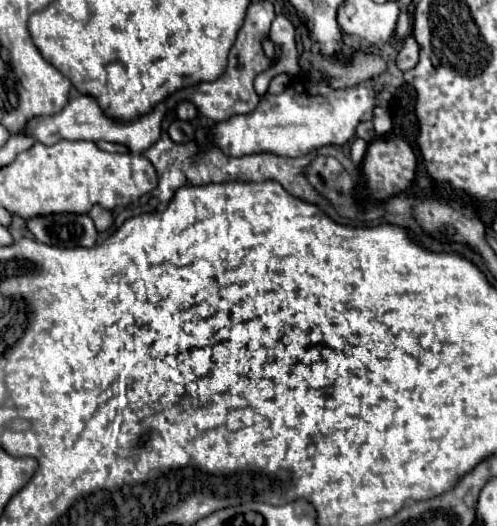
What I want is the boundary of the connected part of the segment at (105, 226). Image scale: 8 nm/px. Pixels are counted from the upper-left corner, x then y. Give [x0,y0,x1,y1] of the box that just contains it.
[89,205,113,233]

